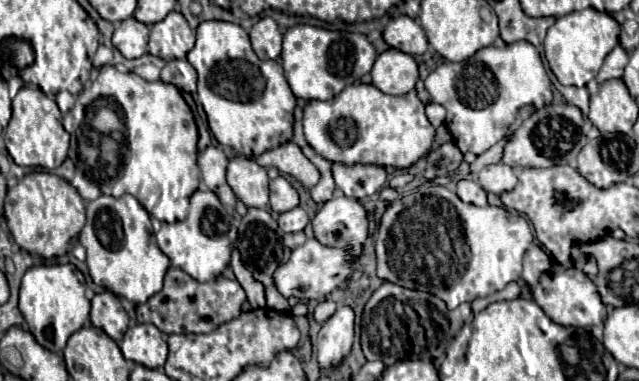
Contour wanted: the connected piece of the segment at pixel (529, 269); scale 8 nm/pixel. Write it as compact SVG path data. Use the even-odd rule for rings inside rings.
M532 246L526 250L524 254L524 270L522 270L522 278L530 284L530 286L536 286L538 284L538 278L550 270L550 258L548 254L540 248L540 246Z

